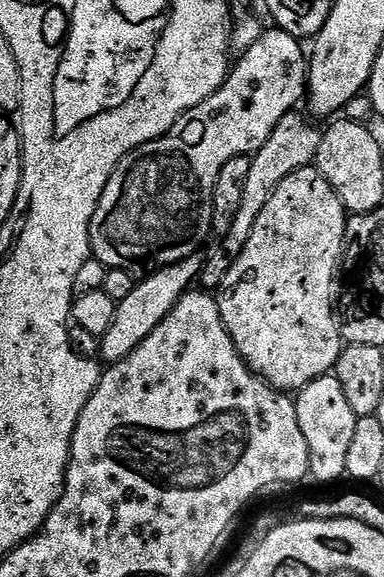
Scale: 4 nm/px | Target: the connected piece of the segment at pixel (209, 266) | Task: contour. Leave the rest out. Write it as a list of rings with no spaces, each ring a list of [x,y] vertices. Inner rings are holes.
[[[302,112],[287,113],[281,123],[269,135],[269,139],[251,157],[249,167],[249,180],[245,182],[245,196],[241,199],[241,211],[237,211],[237,219],[233,219],[233,227],[225,234],[227,241],[223,245],[224,253],[215,253],[211,258],[206,258],[201,274],[202,288],[207,291],[218,290],[222,285],[229,267],[241,255],[245,243],[249,243],[249,235],[253,231],[253,223],[257,223],[257,215],[269,203],[271,192],[278,187],[293,171],[306,169],[314,162],[319,144],[323,142],[323,133],[314,125],[316,122],[310,116],[302,117]]]

